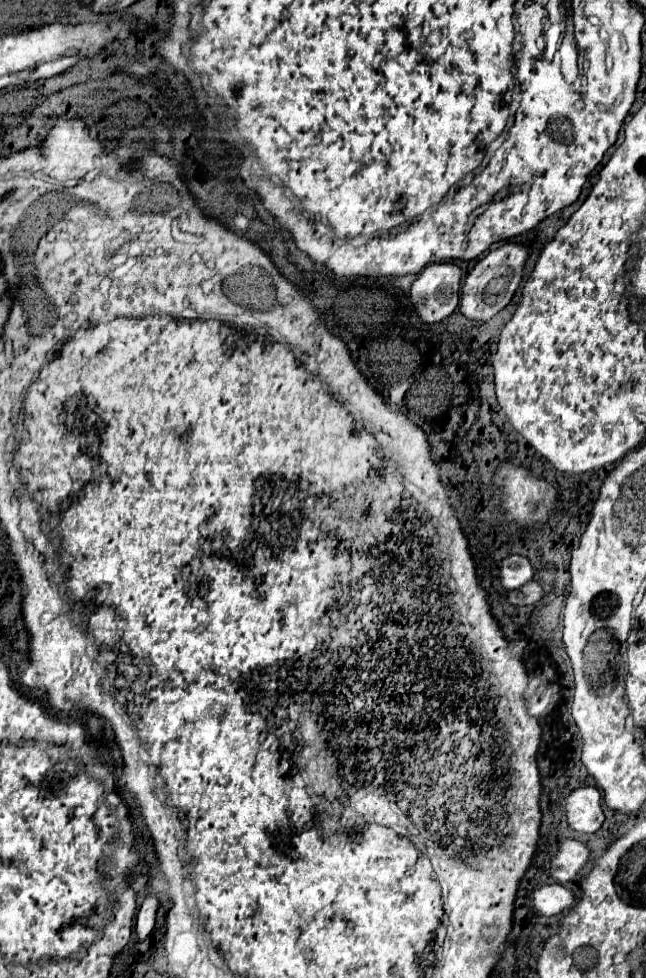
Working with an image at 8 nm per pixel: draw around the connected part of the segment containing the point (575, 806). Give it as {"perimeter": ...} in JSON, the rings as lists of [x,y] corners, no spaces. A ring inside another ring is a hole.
{"perimeter":[[[596,786],[576,788],[568,796],[568,804],[566,804],[566,816],[570,828],[586,834],[600,830],[600,826],[604,824],[604,812],[600,800],[602,800],[602,792]]]}

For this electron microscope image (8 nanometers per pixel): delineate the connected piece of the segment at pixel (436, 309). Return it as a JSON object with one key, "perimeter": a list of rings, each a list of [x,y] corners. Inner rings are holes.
{"perimeter":[[[454,262],[426,266],[410,288],[412,304],[422,322],[436,324],[448,318],[460,302],[462,268]]]}

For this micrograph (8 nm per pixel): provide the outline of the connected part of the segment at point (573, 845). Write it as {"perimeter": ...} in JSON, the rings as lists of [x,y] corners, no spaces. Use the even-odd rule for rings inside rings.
{"perimeter":[[[562,840],[558,854],[552,858],[552,878],[560,884],[572,882],[586,866],[590,850],[580,840]]]}

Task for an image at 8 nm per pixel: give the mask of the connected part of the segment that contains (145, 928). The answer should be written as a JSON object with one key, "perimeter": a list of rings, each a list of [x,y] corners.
{"perimeter":[[[146,896],[146,900],[142,902],[138,914],[136,914],[136,940],[142,942],[150,936],[152,928],[154,928],[154,916],[158,910],[160,902],[154,896]]]}

